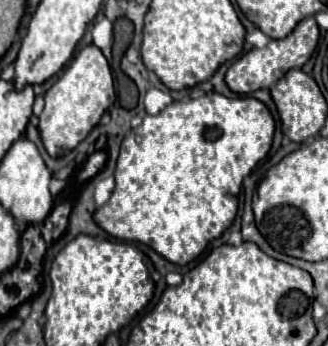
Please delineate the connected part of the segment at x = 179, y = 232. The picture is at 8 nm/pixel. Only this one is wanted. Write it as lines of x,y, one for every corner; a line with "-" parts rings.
206,93
192,101
174,101
158,115
146,115
144,123
122,141
116,165
116,187
106,205
94,213
96,223
116,239
150,245
172,263
194,261
212,239
218,239
234,221
238,193
244,177
264,159
274,139
274,117
270,109
254,97
224,97

